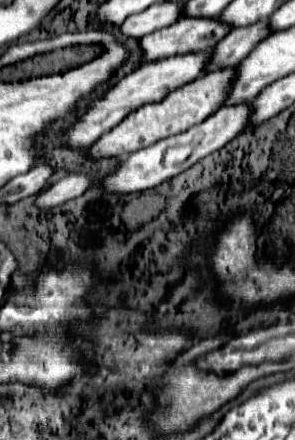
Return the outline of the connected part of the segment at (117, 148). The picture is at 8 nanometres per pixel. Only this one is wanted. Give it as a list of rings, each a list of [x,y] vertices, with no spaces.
[[[231,67],[223,69],[223,71],[211,71],[211,73],[205,73],[203,77],[171,91],[163,101],[147,103],[147,105],[139,107],[137,111],[127,115],[117,127],[107,131],[99,141],[95,141],[95,145],[87,147],[85,149],[87,159],[93,159],[93,161],[111,159],[111,157],[125,159],[133,151],[139,151],[161,139],[187,131],[195,123],[201,123],[203,119],[207,119],[207,115],[213,115],[213,111],[217,111],[217,107],[223,105],[223,101],[227,99],[229,83],[233,83],[233,79],[235,79],[235,69],[231,69]]]

